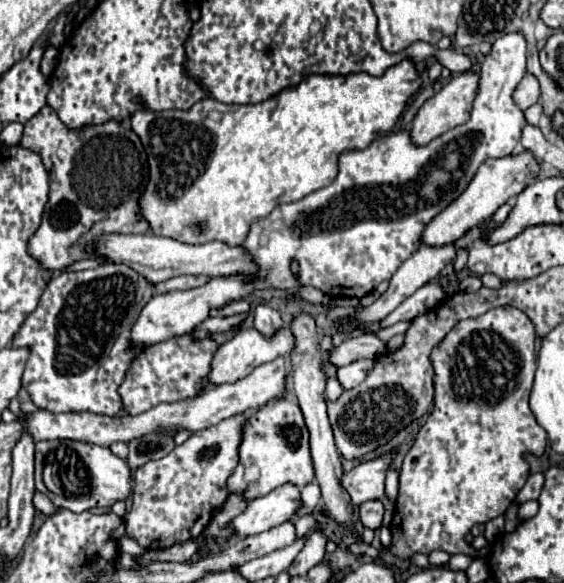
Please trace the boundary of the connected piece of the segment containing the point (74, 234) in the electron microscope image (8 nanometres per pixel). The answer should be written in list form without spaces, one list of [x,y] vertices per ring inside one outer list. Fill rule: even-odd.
[[[45,105],[39,113],[35,113],[27,123],[21,137],[21,147],[31,149],[43,157],[43,163],[51,177],[51,191],[49,201],[45,205],[43,221],[33,239],[29,241],[29,253],[39,259],[45,269],[63,271],[75,261],[91,259],[93,253],[87,255],[87,239],[89,247],[93,239],[101,233],[135,233],[143,235],[149,233],[149,223],[139,215],[139,199],[149,183],[149,167],[147,167],[147,153],[129,125],[119,123],[115,119],[105,121],[101,125],[85,125],[81,129],[69,129],[57,113]]]

